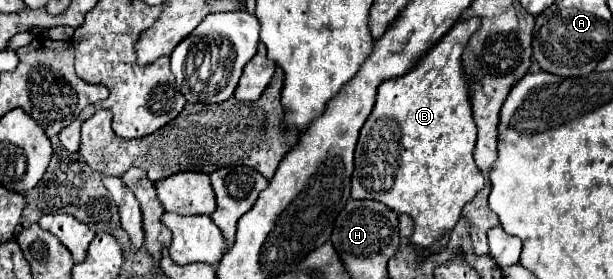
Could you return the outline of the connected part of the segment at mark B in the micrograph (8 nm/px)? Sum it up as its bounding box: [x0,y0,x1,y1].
[351,18,483,252]

